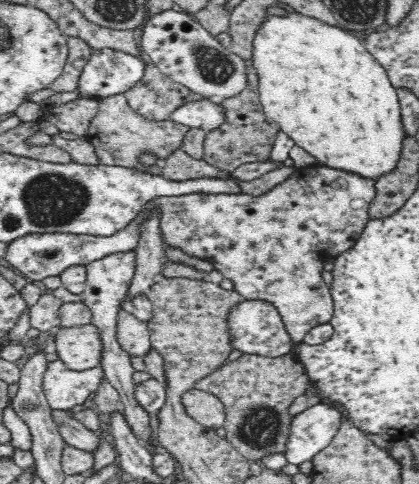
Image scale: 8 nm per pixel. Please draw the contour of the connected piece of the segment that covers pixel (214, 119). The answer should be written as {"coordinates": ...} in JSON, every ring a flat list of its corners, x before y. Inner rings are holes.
{"coordinates":[[210,100,188,102,170,114,169,119,191,128,202,129,207,134,218,130,226,122,224,107]]}

